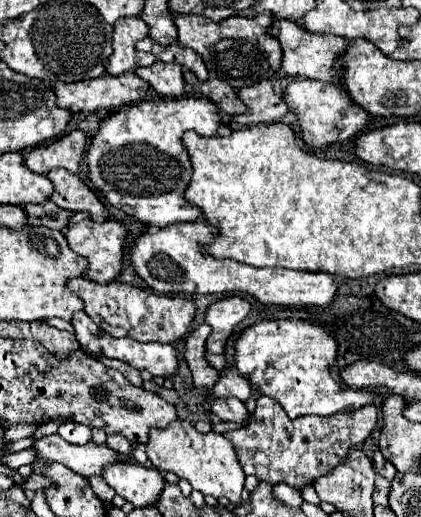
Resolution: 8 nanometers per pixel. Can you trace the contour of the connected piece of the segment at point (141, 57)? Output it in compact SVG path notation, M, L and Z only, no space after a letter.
M141 17L117 19L113 27L113 55L107 59L107 73L133 73L137 67L157 61L155 55L135 49L135 43L149 35L149 25Z

